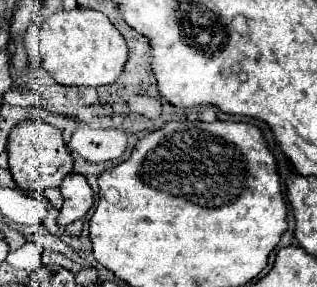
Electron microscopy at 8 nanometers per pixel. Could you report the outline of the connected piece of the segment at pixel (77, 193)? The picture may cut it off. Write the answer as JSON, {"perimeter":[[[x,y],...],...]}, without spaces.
{"perimeter":[[[68,174],[62,182],[62,198],[64,198],[64,206],[60,210],[58,216],[58,224],[64,228],[68,224],[72,224],[74,220],[82,218],[94,204],[94,192],[88,184],[88,180],[82,174]]]}

